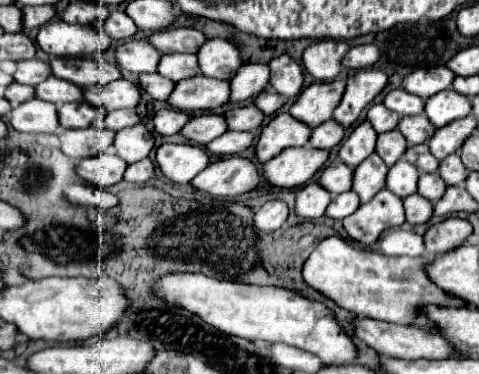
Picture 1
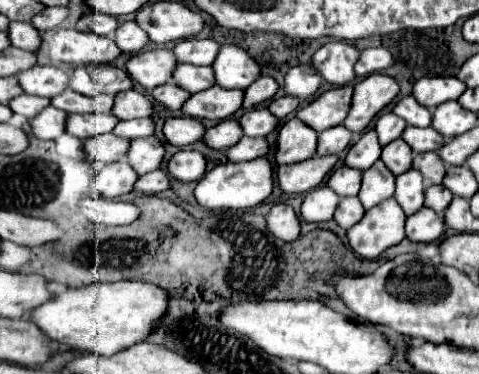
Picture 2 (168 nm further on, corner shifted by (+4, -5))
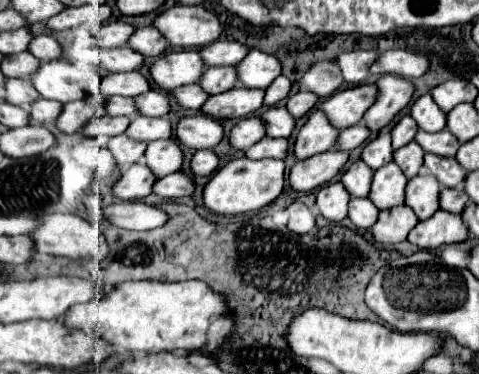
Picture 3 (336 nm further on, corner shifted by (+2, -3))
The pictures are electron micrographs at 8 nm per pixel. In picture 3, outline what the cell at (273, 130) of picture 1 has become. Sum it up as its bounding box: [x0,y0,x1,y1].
[294,110,338,160]

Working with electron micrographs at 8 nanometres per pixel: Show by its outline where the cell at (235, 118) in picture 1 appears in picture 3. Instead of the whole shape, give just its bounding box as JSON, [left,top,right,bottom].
[262,106,296,138]

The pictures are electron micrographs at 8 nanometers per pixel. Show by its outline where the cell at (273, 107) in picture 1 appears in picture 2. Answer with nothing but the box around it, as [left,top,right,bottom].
[268,96,300,120]

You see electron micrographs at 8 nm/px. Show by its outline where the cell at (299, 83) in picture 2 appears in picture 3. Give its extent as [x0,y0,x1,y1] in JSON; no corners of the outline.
[300,62,344,98]

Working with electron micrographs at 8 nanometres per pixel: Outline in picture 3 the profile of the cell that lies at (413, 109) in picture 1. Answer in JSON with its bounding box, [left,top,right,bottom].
[410,94,446,132]

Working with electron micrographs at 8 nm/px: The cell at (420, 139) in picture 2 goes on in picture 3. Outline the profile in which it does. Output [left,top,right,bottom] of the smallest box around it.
[414,130,460,158]

